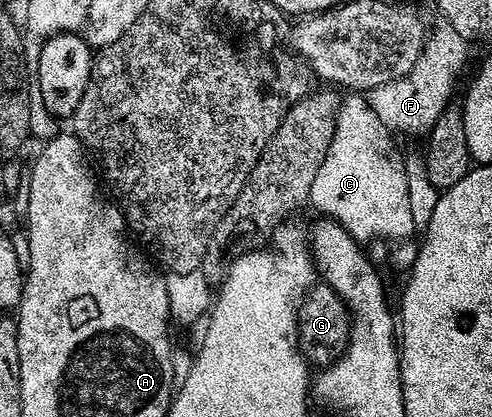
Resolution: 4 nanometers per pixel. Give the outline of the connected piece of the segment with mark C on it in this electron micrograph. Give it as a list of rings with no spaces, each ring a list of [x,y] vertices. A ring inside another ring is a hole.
[[[353,91],[341,97],[331,145],[327,147],[321,166],[315,171],[308,204],[314,205],[326,218],[339,222],[358,243],[377,241],[380,237],[389,237],[388,239],[410,237],[415,231],[407,191],[405,157],[397,154],[392,139],[394,138],[388,127],[379,121],[378,116],[368,105],[365,95]]]

